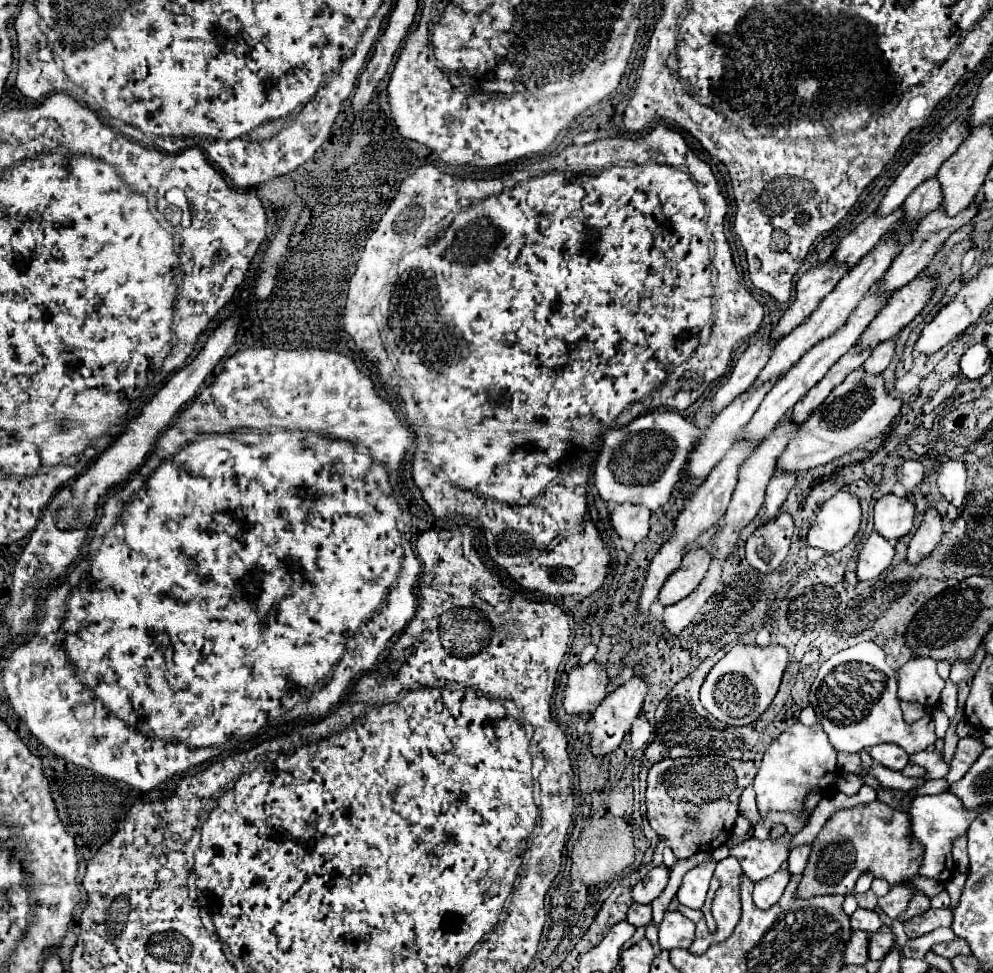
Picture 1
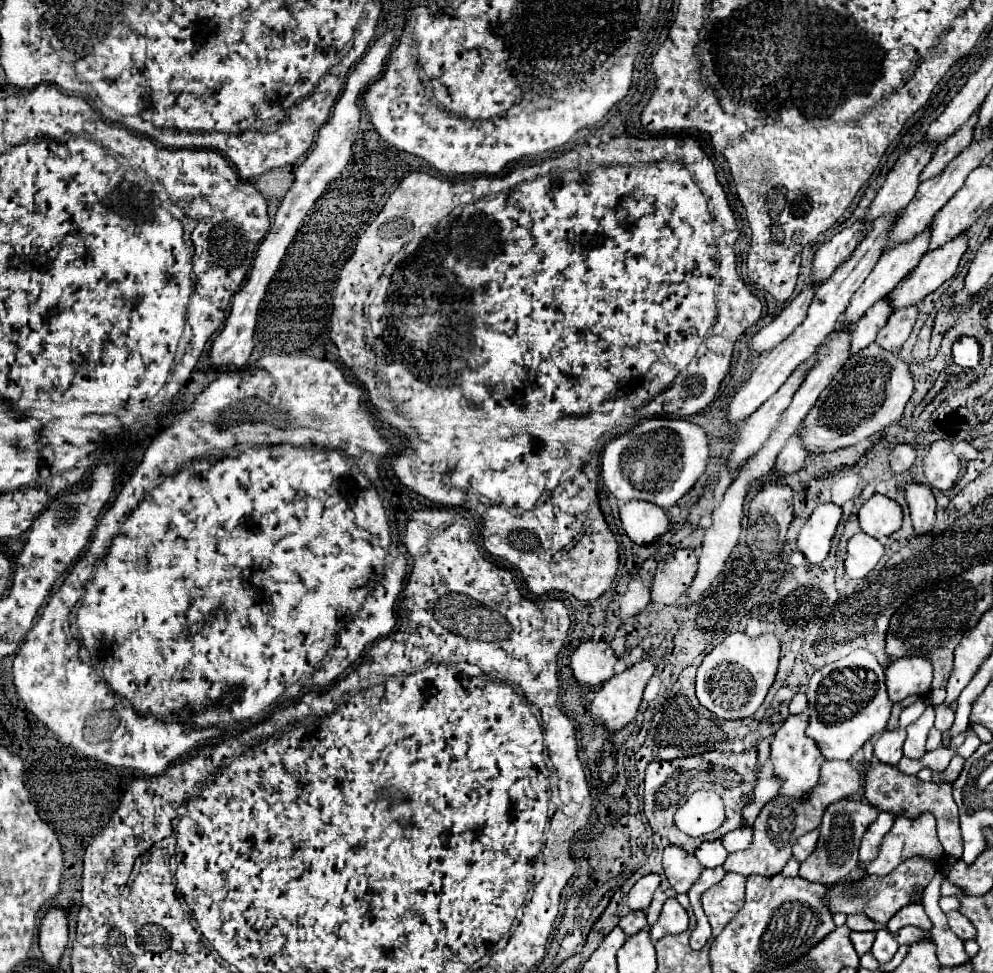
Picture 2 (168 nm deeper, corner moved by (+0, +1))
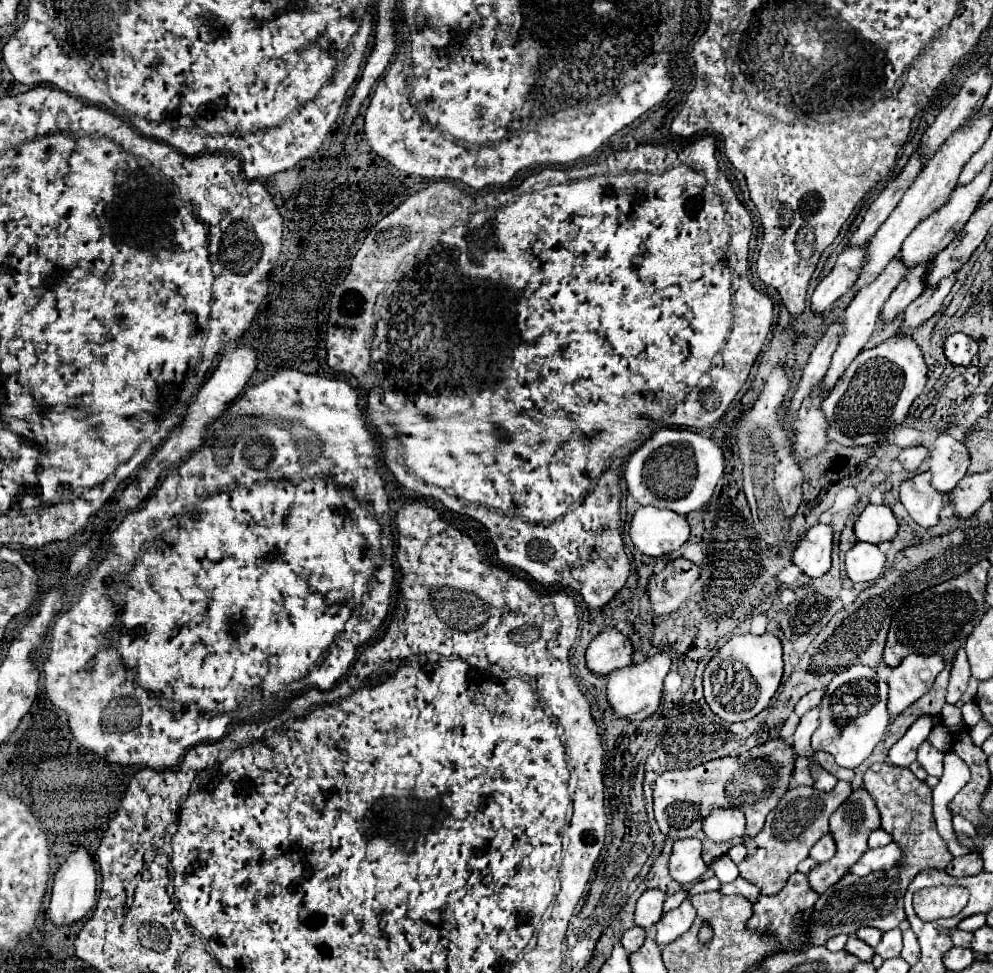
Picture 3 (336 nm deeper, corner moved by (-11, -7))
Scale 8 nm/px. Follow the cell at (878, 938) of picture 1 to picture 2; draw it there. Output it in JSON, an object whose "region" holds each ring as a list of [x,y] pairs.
{"region":[[[851,932],[851,942],[859,956],[863,956],[871,950],[873,940],[875,940],[875,932]]]}

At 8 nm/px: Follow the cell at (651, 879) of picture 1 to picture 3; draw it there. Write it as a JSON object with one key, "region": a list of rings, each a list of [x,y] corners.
{"region":[[[646,890],[638,902],[636,902],[636,912],[634,912],[634,922],[640,928],[648,928],[656,924],[662,918],[662,902],[666,894],[660,890]]]}

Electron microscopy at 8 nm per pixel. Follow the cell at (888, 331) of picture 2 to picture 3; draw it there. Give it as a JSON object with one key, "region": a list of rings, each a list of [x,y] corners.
{"region":[[[948,276],[948,280],[940,280],[940,284],[926,288],[922,296],[918,296],[908,308],[906,308],[906,320],[900,326],[902,334],[910,334],[912,328],[926,322],[930,316],[934,316],[942,308],[942,300],[948,296],[950,288],[954,286],[956,276]]]}

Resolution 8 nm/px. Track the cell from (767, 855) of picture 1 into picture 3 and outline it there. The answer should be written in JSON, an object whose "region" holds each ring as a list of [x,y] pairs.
{"region":[[[838,782],[832,792],[820,792],[810,786],[794,786],[790,788],[778,806],[766,816],[764,828],[756,836],[744,836],[744,846],[748,850],[746,858],[738,864],[740,876],[758,886],[762,894],[772,896],[784,888],[788,878],[796,872],[798,862],[808,858],[810,848],[828,832],[828,818],[832,812],[850,796],[850,782]]]}

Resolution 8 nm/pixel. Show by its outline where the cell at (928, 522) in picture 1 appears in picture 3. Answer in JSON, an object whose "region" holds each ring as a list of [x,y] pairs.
{"region":[[[930,472],[916,474],[900,484],[900,502],[912,516],[912,520],[924,528],[938,524],[938,514],[944,506],[944,498],[930,484]]]}

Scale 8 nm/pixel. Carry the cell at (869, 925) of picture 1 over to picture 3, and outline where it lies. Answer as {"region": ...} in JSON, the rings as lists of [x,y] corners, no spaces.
{"region":[[[860,928],[858,932],[856,932],[856,936],[860,938],[860,940],[864,940],[868,946],[872,946],[872,948],[876,948],[878,944],[880,944],[880,940],[882,940],[882,932],[880,930],[876,930],[876,928]]]}

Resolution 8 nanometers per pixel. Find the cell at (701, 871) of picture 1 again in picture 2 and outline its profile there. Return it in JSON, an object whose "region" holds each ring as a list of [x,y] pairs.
{"region":[[[677,846],[665,848],[663,869],[669,884],[677,894],[687,894],[703,872],[703,866],[699,864],[699,860]]]}

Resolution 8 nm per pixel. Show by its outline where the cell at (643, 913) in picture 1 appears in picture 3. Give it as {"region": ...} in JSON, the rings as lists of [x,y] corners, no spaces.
{"region":[[[634,926],[634,928],[630,928],[630,930],[622,936],[620,944],[622,944],[624,950],[630,954],[630,952],[634,952],[634,950],[638,950],[638,948],[642,946],[644,938],[646,938],[646,930],[640,928],[640,926]]]}

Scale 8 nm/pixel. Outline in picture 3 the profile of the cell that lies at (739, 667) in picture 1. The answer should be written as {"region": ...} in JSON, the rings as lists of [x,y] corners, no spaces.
{"region":[[[766,632],[762,636],[732,636],[708,662],[704,670],[704,698],[710,710],[728,722],[758,716],[772,700],[782,678],[782,644]]]}

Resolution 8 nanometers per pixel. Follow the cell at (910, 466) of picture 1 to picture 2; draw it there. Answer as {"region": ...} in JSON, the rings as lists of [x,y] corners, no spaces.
{"region":[[[901,444],[901,446],[895,446],[891,456],[889,456],[889,462],[891,462],[891,468],[895,474],[903,474],[903,472],[909,472],[909,468],[913,466],[915,462],[915,450],[907,444]]]}

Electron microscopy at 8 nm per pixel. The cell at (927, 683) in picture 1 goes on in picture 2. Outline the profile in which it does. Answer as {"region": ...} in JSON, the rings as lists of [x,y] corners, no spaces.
{"region":[[[913,656],[897,658],[889,664],[885,674],[887,674],[887,692],[893,702],[901,702],[911,694],[927,698],[931,692],[933,666],[925,658]]]}

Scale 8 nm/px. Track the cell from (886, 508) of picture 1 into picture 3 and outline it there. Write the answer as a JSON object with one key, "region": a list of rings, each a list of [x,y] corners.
{"region":[[[868,504],[854,522],[854,534],[860,542],[880,544],[892,540],[898,532],[898,522],[888,506]]]}

